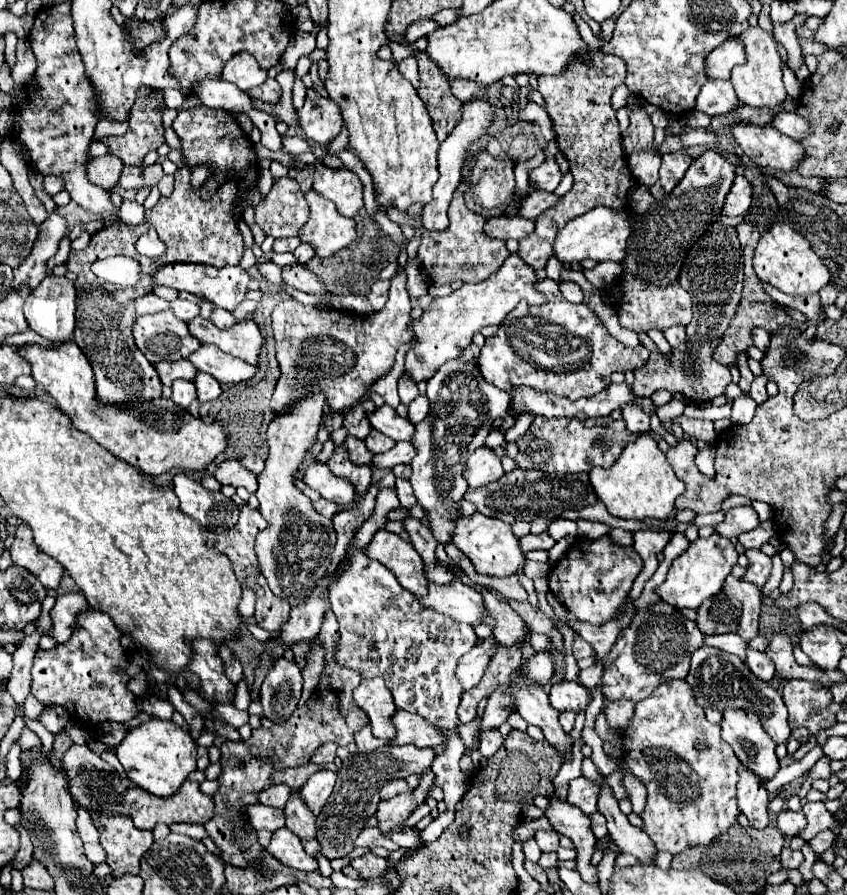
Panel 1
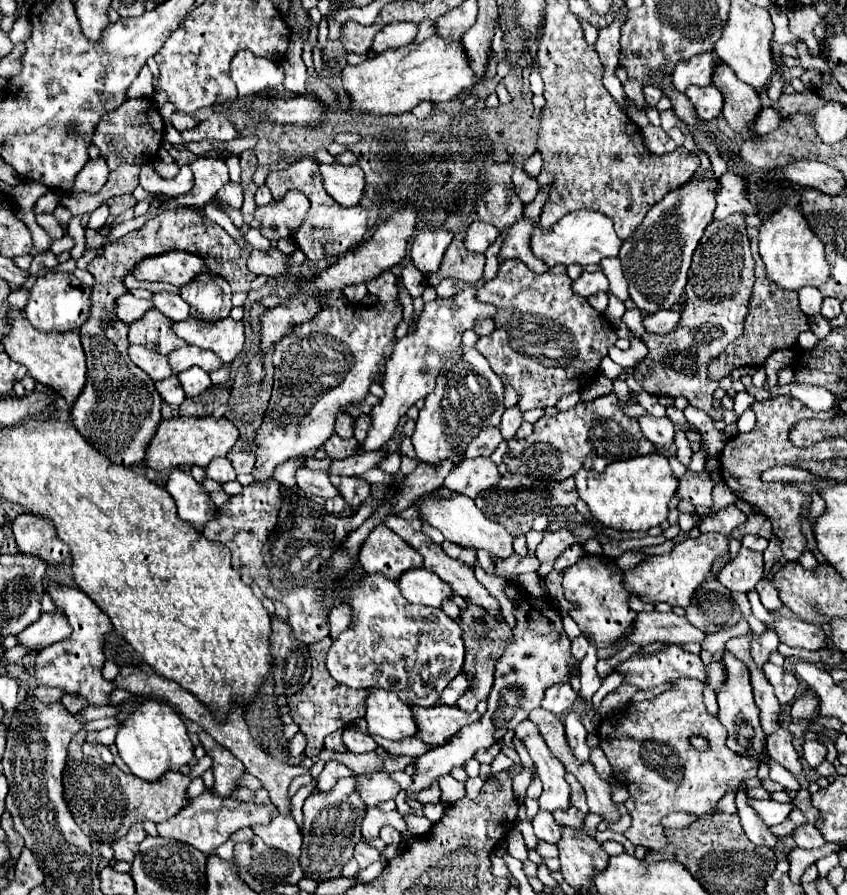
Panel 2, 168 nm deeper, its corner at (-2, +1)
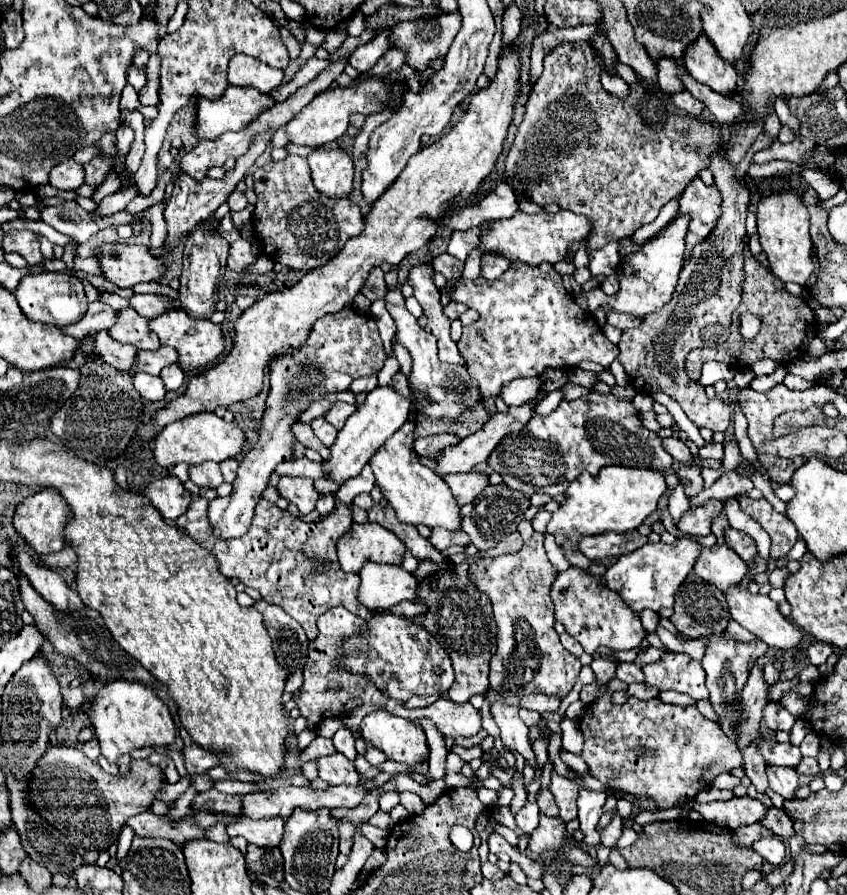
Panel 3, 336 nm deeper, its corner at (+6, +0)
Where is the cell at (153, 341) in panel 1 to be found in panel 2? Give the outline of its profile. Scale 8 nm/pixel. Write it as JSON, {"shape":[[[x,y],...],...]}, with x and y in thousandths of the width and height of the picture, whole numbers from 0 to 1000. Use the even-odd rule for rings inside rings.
{"shape":[[[179,344],[170,351],[170,355],[153,362],[151,371],[153,384],[165,384],[175,391],[182,391],[187,396],[198,398],[198,393],[217,387],[217,380],[213,380],[203,371],[203,358],[194,353],[189,346]]]}

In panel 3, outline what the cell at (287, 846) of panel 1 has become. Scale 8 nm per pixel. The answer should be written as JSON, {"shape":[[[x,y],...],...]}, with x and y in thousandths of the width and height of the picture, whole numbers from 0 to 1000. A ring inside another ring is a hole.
{"shape":[[[283,913],[283,917],[274,917],[274,922],[267,922],[269,935],[288,935],[298,944],[307,946],[326,946],[333,940],[335,931],[335,915],[321,913],[300,917],[293,913]]]}

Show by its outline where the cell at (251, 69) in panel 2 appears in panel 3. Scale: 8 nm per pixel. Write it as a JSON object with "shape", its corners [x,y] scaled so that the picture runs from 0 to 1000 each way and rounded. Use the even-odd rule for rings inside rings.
{"shape":[[[293,61],[274,64],[272,75],[269,75],[272,95],[300,97],[314,106],[321,104],[333,93],[333,86],[335,86],[335,82],[331,77],[323,77]]]}

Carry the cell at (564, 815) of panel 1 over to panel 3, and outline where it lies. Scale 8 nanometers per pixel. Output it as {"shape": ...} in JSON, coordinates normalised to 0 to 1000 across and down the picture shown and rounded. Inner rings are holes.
{"shape":[[[593,783],[581,785],[581,803],[593,817],[593,830],[609,837],[628,857],[633,857],[628,832],[623,828],[623,812],[612,801],[612,788],[597,788]]]}

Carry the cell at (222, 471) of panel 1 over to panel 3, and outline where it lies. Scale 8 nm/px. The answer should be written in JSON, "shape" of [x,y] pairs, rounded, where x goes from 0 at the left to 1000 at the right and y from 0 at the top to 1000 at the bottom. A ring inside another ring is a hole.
{"shape":[[[255,517],[224,520],[222,531],[234,544],[250,544],[250,546],[255,546],[257,542],[262,542],[262,526],[260,526],[260,520],[255,520]]]}

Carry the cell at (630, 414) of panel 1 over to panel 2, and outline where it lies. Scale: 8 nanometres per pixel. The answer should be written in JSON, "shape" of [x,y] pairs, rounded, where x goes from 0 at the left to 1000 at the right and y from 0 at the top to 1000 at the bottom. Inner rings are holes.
{"shape":[[[763,463],[753,467],[753,472],[760,487],[774,498],[774,503],[789,501],[796,494],[796,476],[789,467],[774,467],[774,465]]]}

